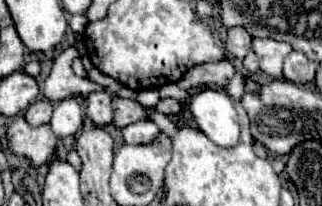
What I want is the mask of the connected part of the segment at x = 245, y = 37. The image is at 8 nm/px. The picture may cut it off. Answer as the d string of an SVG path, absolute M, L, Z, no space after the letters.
M231 27L229 29L225 49L229 55L233 55L237 59L243 59L247 55L247 51L251 49L251 35L245 31L245 27Z

